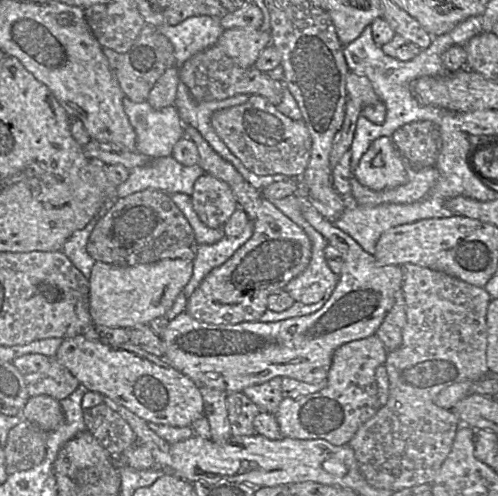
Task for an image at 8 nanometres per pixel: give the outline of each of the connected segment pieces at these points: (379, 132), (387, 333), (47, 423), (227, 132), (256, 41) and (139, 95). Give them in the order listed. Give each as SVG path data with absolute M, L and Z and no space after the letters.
M360 115L357 120L356 130L353 142L349 150L345 153L350 153L351 168L355 168L363 154L368 150L371 143L380 137L391 137L396 130L392 128L383 128L383 124L375 124L368 118Z
M400 291L396 294L396 300L391 310L385 316L382 324L375 333L385 347L395 350L402 344L402 332L406 324L406 309Z
M46 395L30 397L20 416L45 432L57 429L64 421L60 402Z
M249 95L248 100L237 106L216 111L211 123L219 138L231 153L237 157L250 172L265 176L281 174L299 178L305 171L311 155L311 137L303 120L293 120L281 113L276 105L260 95Z
M224 29L218 48L242 67L254 67L262 50L271 44L268 31L260 29Z
M146 23L129 51L118 53L109 48L103 48L103 52L125 98L136 103L146 101L159 78L168 68L176 65L172 43L159 32L156 26Z

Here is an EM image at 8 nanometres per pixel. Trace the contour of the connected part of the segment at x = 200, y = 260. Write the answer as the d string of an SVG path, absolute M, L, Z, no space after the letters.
M248 221L245 230L237 237L224 237L214 244L199 244L193 261L193 274L182 293L188 298L214 268L226 262L253 234Z

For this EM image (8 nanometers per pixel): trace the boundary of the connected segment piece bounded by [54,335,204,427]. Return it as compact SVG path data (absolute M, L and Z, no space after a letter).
M77 335L64 339L54 358L77 378L80 386L101 393L147 422L190 427L194 421L204 417L199 386L165 359L129 342L107 345Z

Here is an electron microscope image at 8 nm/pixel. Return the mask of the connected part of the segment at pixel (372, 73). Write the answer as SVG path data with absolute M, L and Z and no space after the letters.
M481 15L472 16L459 23L450 32L434 37L431 44L421 50L421 52L409 61L401 61L386 55L381 46L377 45L372 37L371 27L367 27L364 32L351 43L343 47L343 54L350 72L359 76L367 77L378 95L380 102L385 105L386 117L392 111L399 111L410 95L414 94L411 83L423 76L445 76L448 73L442 63L442 54L453 45L465 46L475 35L481 33Z

